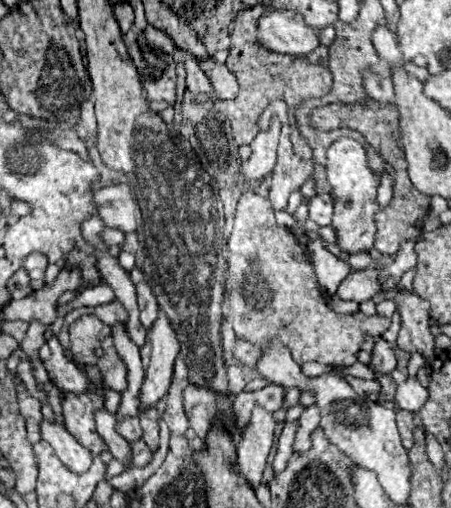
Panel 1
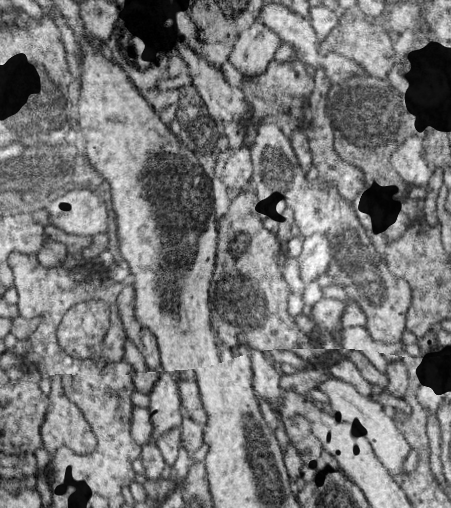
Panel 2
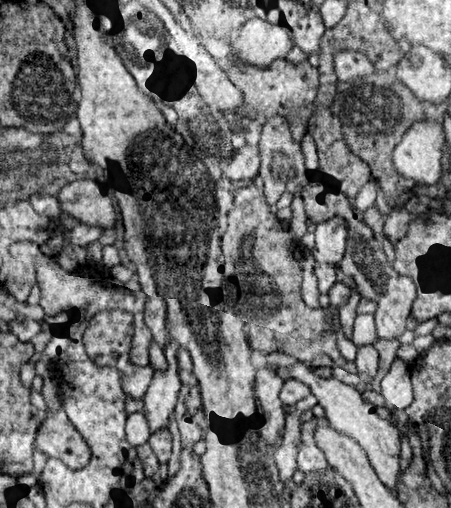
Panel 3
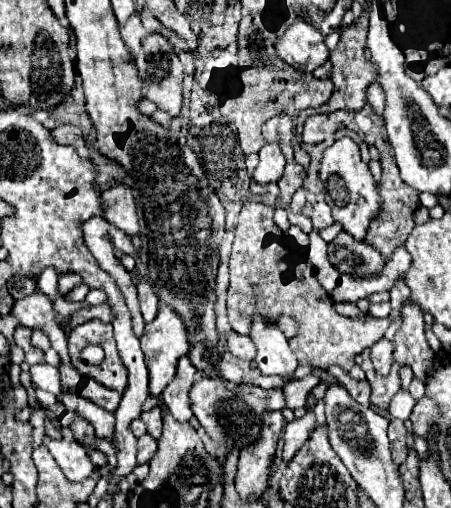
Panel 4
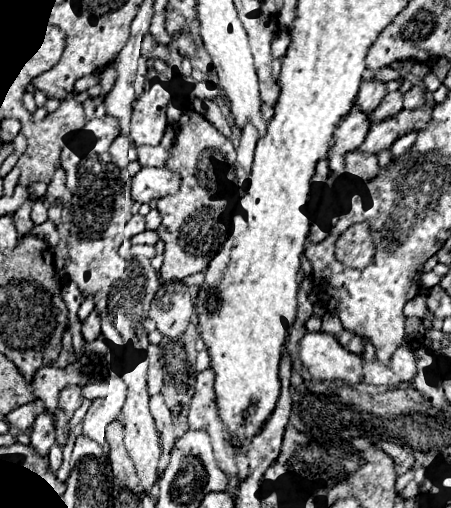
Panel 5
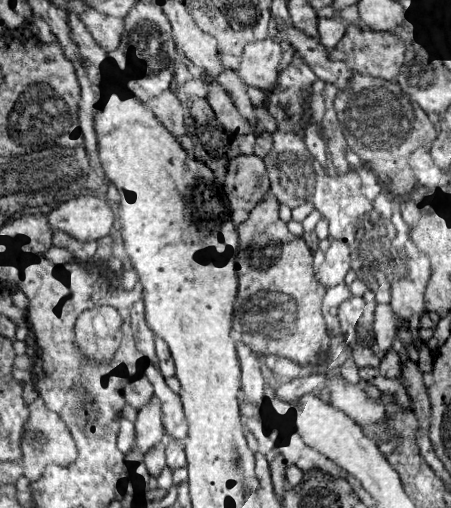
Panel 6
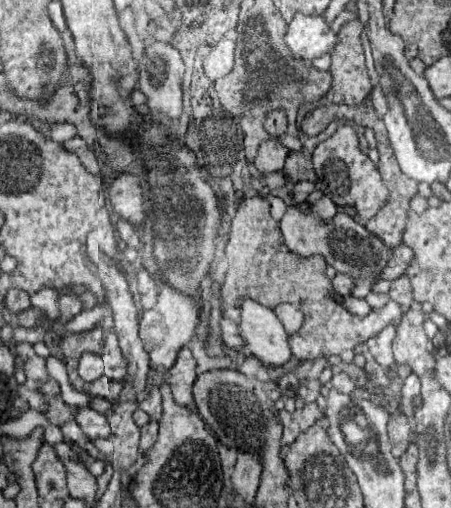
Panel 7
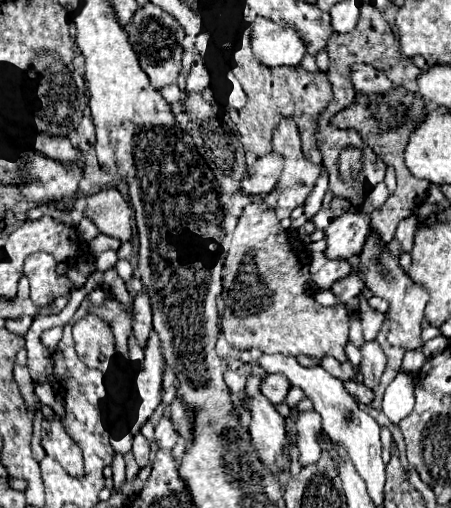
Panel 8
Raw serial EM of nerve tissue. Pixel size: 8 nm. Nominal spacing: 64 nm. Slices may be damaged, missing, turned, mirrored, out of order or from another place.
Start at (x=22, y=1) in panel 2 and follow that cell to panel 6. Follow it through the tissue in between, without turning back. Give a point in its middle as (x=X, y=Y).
(x=45, y=35)

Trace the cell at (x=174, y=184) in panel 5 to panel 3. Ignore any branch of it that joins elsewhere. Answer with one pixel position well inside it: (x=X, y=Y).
(x=332, y=237)

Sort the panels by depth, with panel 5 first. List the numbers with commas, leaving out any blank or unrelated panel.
5, 6, 2, 3, 8, 1, 4, 7

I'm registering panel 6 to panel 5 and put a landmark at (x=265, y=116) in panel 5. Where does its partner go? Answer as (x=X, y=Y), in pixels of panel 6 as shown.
(x=243, y=400)

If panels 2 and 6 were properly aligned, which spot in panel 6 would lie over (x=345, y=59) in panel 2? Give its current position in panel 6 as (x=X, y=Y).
(x=355, y=68)

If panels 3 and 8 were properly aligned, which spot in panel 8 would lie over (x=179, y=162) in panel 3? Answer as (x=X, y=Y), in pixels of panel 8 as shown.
(x=189, y=167)

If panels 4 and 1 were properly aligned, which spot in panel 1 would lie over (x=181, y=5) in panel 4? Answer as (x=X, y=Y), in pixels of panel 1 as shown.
(x=175, y=8)

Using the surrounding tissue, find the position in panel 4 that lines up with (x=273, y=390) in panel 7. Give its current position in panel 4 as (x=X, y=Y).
(x=274, y=400)

